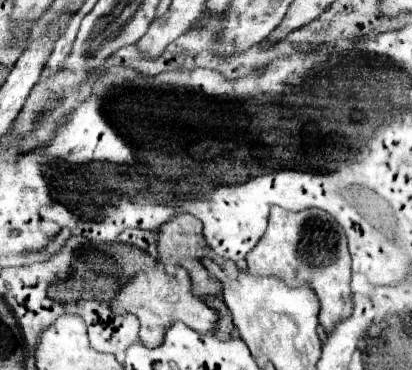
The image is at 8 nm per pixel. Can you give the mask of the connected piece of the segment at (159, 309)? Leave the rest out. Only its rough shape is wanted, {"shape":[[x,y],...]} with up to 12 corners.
{"shape":[[160,262],[130,278],[112,312],[140,320],[140,340],[156,348],[182,320],[212,332],[216,312],[190,294],[184,268]]}

